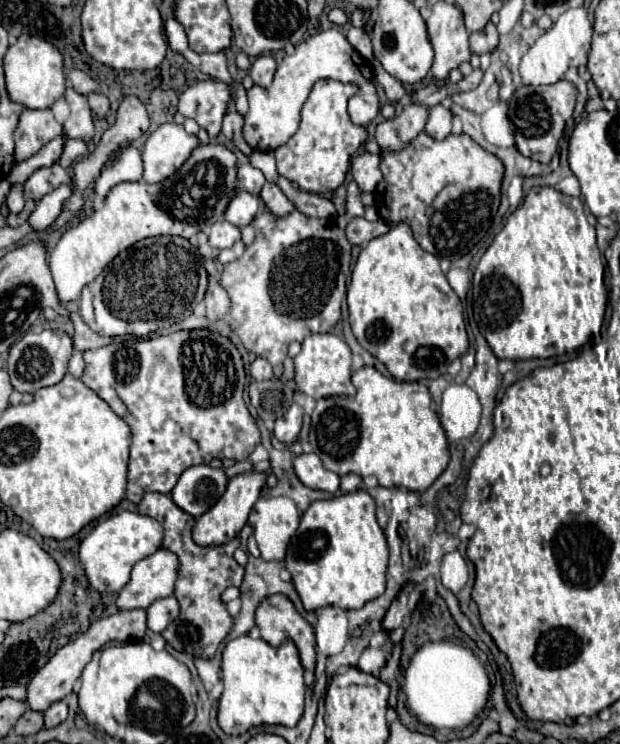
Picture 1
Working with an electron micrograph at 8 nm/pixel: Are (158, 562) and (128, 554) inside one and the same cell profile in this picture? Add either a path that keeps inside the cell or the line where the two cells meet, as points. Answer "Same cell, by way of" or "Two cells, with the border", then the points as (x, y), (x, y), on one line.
Two cells, with the border (114, 596), (129, 582), (133, 567), (141, 559), (156, 553), (161, 548)

